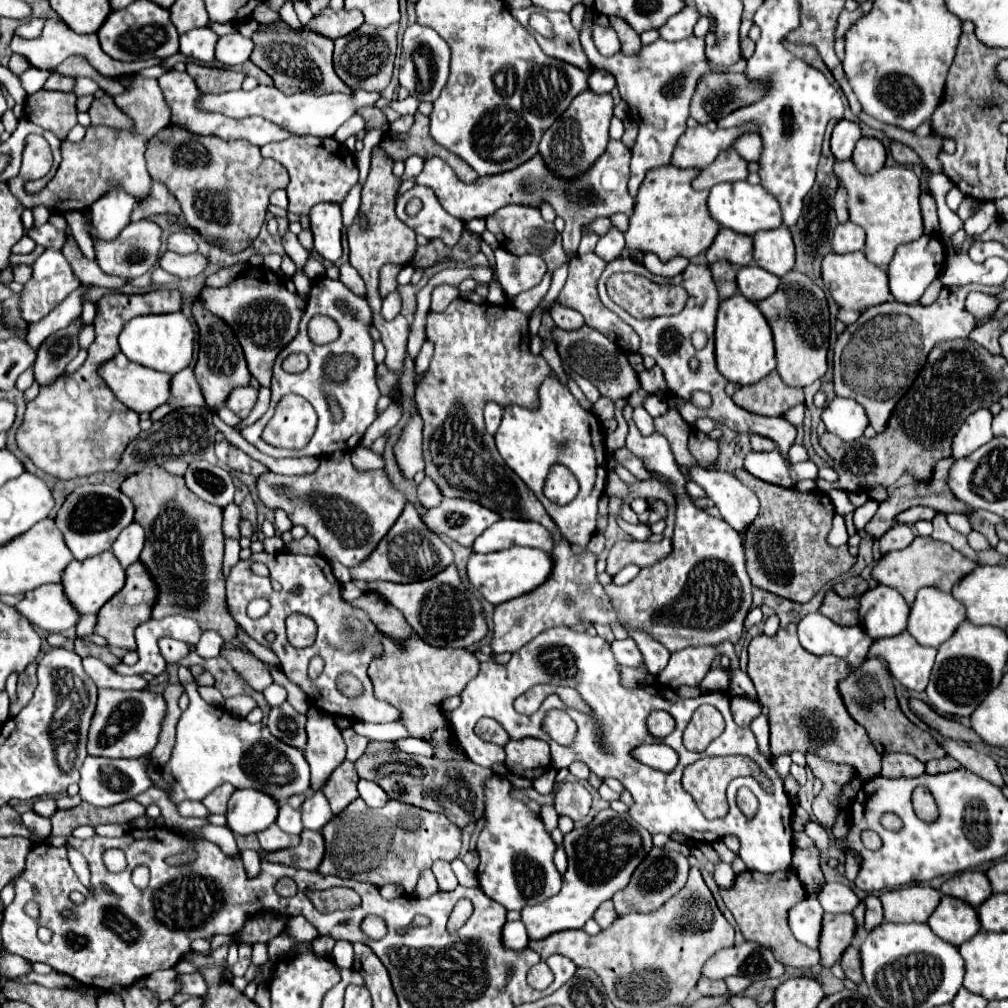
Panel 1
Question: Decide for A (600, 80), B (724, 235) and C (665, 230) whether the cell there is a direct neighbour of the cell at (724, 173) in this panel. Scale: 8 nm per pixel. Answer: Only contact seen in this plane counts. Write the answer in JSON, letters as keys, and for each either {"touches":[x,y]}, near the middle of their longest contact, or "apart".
{"A":"apart","B":"apart","C":{"touches":[696,188]}}

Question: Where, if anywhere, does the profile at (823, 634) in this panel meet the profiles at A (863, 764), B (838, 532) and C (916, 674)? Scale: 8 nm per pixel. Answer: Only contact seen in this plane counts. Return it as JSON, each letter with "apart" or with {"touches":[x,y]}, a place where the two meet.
{"A":{"touches":[818,654]},"B":"apart","C":{"touches":[870,648]}}

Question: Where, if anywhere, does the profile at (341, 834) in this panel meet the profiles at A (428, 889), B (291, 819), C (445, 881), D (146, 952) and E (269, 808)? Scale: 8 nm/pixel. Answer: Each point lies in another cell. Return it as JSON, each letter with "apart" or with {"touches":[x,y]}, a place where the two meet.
{"A":{"touches":[418,878]},"B":"apart","C":{"touches":[439,859]},"D":{"touches":[348,877]},"E":"apart"}

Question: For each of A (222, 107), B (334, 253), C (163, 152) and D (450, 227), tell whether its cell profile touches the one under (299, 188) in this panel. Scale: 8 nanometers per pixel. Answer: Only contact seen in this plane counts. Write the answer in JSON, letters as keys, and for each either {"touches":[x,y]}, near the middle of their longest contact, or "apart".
{"A":{"touches":[313,136]},"B":{"touches":[323,202]},"C":{"touches":[279,162]},"D":"apart"}

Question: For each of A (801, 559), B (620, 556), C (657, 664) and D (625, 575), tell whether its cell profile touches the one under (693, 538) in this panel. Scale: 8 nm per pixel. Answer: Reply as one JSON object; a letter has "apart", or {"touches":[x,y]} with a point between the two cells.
{"A":{"touches":[745,561]},"B":{"touches":[662,558]},"C":{"touches":[651,636]},"D":{"touches":[627,581]}}

